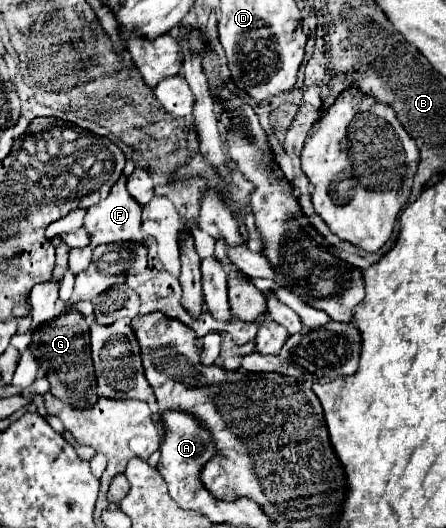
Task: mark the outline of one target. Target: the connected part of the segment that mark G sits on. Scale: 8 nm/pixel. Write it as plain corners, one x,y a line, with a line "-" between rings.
66,309
48,325
42,325
34,331
34,343
28,351
38,359
38,365
46,371
50,383
50,393
58,399
72,403
76,409
90,409
98,401
96,393
96,375
90,357
90,333
86,319
74,309

